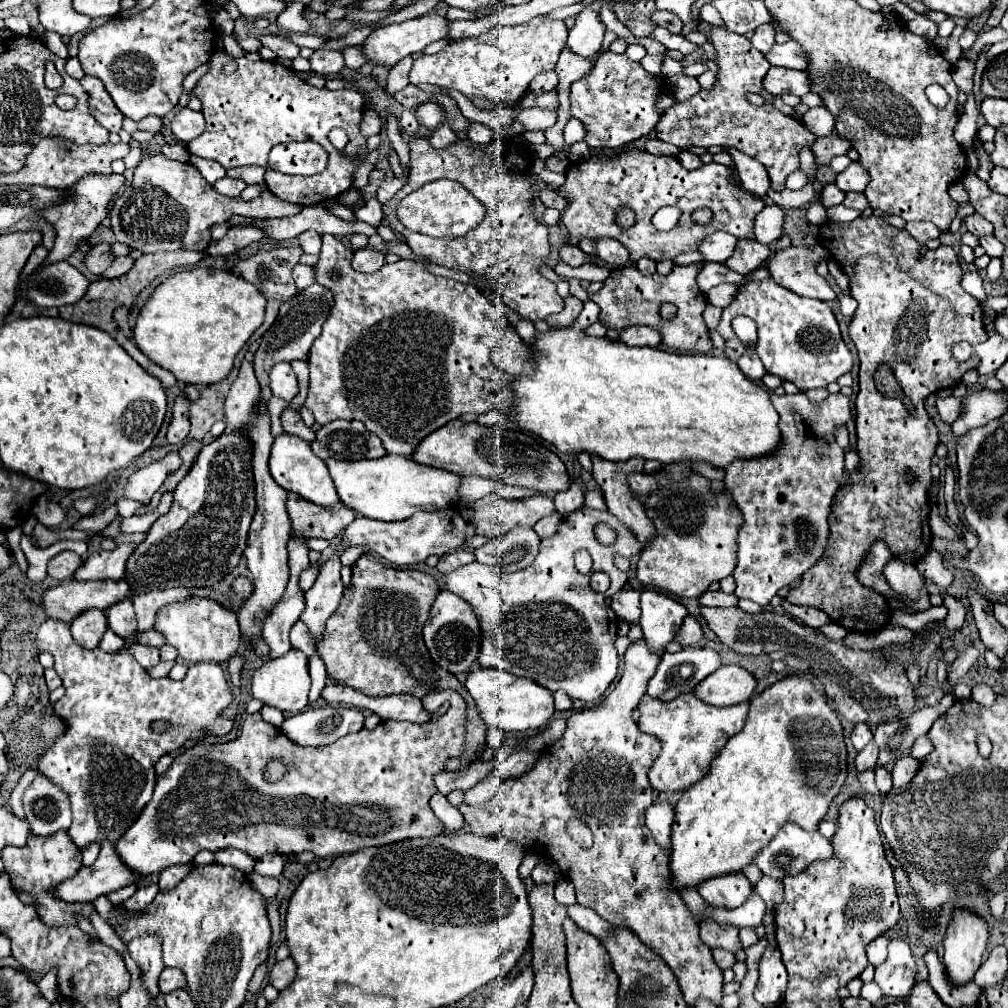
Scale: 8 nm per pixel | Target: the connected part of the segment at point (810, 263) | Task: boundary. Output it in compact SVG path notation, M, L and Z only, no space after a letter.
M822 245L814 247L788 247L782 251L776 251L776 255L768 263L770 277L804 297L814 297L820 301L834 301L836 293L826 283L824 277L816 273L818 261L826 255L826 249Z

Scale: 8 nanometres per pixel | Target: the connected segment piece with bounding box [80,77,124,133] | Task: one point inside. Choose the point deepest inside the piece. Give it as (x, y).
(103, 110)

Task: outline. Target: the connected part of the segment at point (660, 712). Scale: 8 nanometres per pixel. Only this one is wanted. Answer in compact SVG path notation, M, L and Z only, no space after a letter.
M682 693L670 703L644 695L638 709L640 731L658 737L662 745L660 755L648 773L648 779L652 789L664 793L686 791L702 781L702 777L706 777L706 771L710 771L712 759L722 751L726 741L744 729L750 711L748 703L738 703L734 707L716 707L700 701L696 693Z

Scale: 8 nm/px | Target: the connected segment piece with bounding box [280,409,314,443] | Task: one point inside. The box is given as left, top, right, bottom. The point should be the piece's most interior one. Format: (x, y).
(291, 421)

